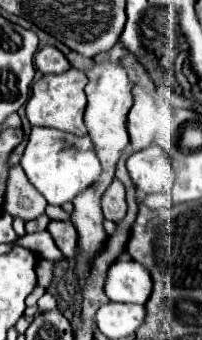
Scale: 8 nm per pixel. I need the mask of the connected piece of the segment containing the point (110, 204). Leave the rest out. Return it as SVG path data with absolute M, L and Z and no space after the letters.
M113 179L113 183L107 187L107 191L101 197L103 205L103 215L109 221L121 221L127 213L127 203L125 203L125 189L119 179Z

